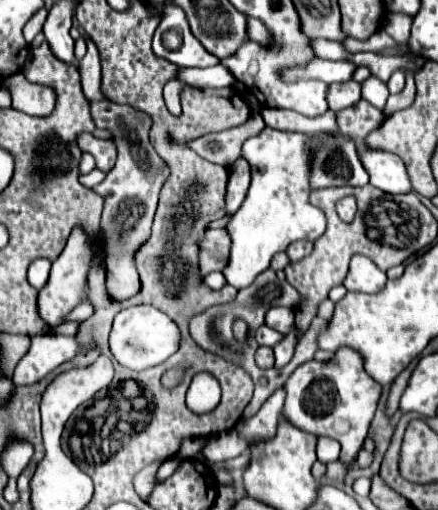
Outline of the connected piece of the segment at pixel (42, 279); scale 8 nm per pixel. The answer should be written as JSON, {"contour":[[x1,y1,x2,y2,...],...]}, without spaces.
{"contour":[[35,260,35,262,29,266,29,284,39,290,39,288,47,282,49,268,51,268,51,262,49,262,49,260]]}

